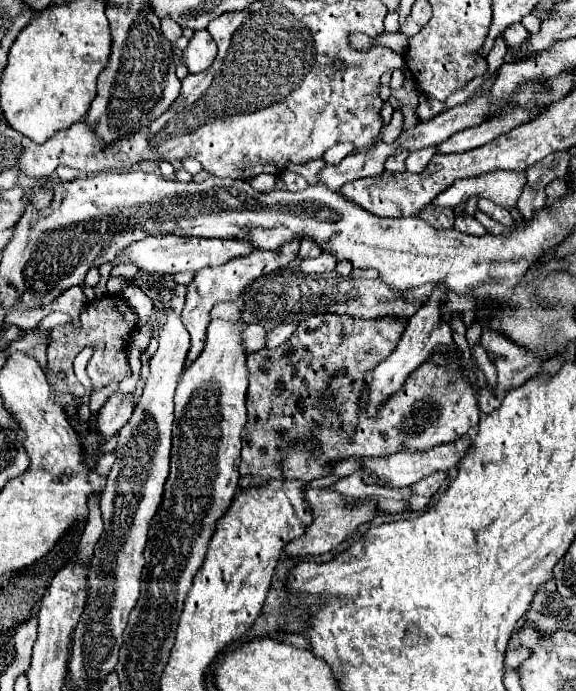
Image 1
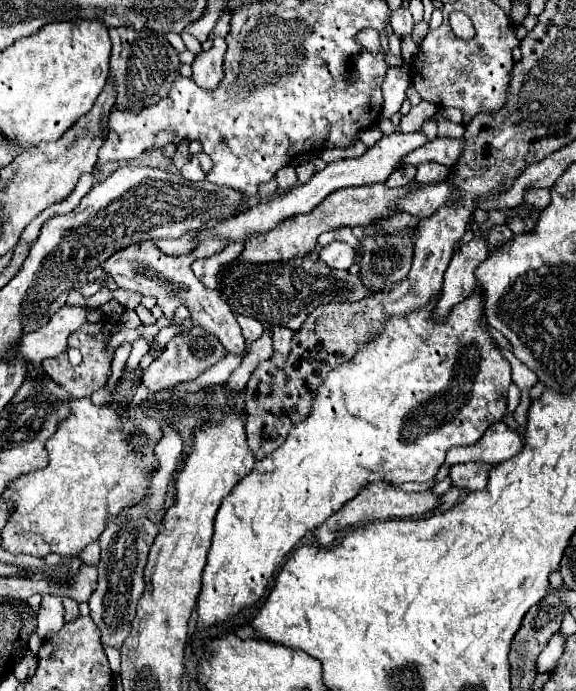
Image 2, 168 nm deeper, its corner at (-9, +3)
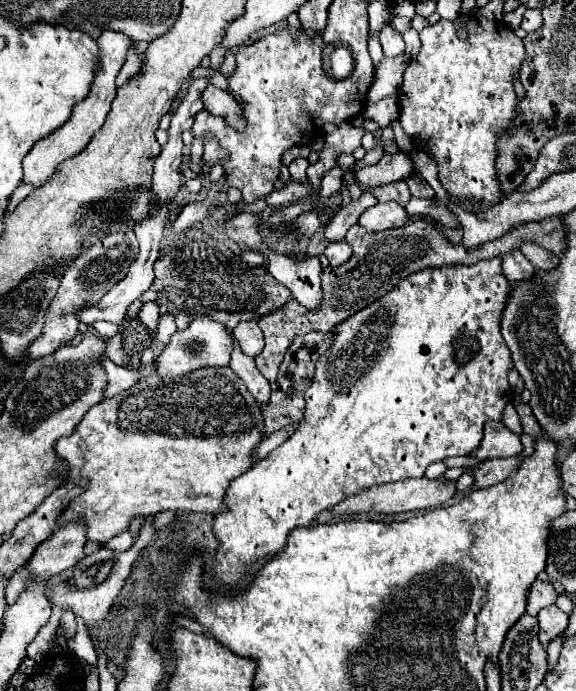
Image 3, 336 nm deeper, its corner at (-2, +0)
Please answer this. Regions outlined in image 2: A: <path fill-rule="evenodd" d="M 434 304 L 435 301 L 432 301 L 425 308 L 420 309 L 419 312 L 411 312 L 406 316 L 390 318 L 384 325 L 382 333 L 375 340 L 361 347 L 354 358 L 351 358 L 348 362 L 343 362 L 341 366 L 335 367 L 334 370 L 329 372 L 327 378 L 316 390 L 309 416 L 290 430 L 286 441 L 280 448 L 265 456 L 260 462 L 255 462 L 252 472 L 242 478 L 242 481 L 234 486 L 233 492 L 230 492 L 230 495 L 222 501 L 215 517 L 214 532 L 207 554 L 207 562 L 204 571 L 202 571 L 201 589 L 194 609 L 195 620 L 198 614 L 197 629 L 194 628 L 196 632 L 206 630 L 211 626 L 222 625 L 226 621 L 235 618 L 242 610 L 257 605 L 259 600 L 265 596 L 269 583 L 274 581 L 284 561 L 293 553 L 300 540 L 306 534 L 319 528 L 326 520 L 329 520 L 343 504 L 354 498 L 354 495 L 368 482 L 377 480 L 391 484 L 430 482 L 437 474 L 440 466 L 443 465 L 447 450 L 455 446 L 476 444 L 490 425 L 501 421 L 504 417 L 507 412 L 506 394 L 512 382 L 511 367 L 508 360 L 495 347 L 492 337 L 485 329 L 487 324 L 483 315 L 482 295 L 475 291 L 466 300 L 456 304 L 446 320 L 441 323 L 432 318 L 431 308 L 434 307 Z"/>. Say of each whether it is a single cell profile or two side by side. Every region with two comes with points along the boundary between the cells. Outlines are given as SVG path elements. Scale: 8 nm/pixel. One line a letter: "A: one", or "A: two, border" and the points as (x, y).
A: one

